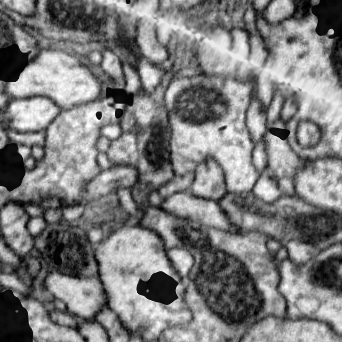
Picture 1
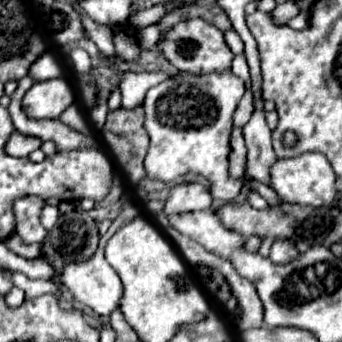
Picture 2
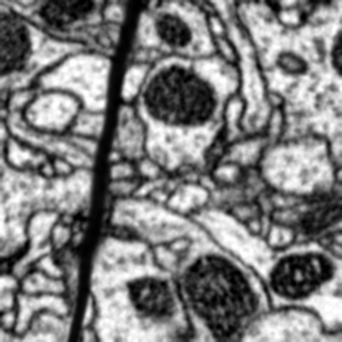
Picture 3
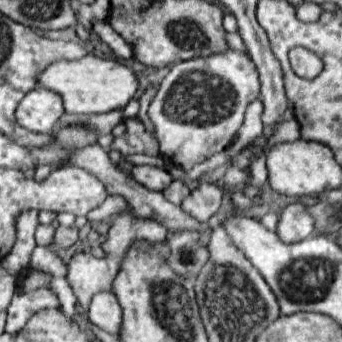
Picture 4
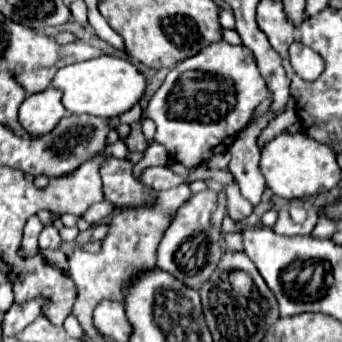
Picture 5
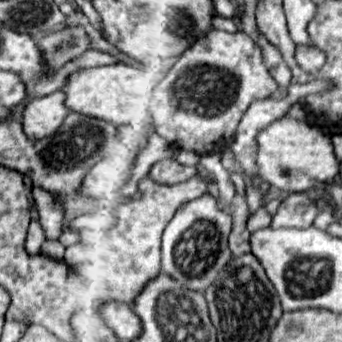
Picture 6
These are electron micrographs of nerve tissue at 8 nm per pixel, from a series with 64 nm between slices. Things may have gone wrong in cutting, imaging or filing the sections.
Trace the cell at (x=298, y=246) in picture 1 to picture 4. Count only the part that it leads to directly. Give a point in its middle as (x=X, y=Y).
(x=295, y=225)

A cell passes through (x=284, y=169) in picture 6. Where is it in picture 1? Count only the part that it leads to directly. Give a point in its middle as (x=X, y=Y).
(x=323, y=182)

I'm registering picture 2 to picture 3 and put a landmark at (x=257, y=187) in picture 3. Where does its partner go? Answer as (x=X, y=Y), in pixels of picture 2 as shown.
(x=260, y=194)

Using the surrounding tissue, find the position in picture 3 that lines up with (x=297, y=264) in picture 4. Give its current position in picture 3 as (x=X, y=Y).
(x=284, y=262)

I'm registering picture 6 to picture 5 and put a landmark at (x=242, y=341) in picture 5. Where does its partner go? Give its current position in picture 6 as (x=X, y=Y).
(x=243, y=336)

